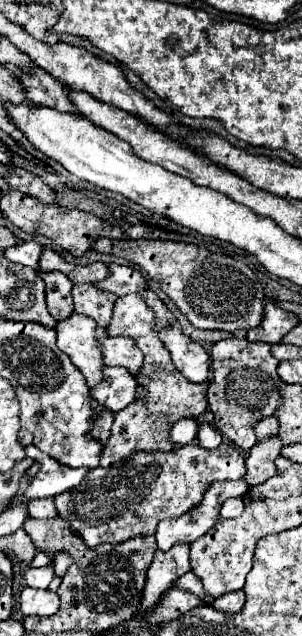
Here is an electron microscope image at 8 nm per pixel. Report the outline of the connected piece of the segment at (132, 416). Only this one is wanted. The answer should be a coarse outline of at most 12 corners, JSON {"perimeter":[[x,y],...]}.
{"perimeter":[[139,294],[117,298],[111,336],[145,354],[145,400],[115,414],[101,466],[175,448],[169,428],[205,412]]}

